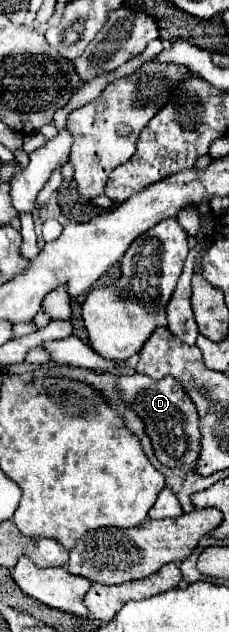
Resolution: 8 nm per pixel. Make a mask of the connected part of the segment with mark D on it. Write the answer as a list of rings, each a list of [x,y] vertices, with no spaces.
[[[133,373],[133,375],[121,375],[117,381],[117,389],[121,391],[123,399],[135,407],[135,411],[145,419],[147,423],[147,435],[153,441],[153,449],[157,459],[167,467],[181,467],[193,469],[197,463],[197,457],[201,453],[201,431],[199,431],[199,411],[191,397],[185,393],[185,389],[179,385],[173,377],[163,377],[161,381],[155,381],[151,377]]]

